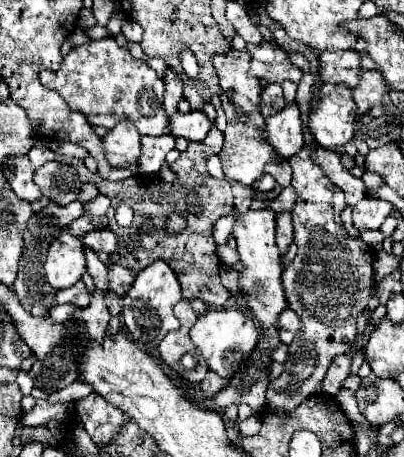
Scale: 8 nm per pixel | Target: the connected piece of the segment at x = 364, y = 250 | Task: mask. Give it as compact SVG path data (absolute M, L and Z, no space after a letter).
M303 147L289 163L293 169L291 187L297 193L293 207L297 257L283 269L281 283L287 307L301 317L303 339L289 343L285 371L267 389L267 403L277 411L295 409L305 401L323 381L333 357L353 349L357 315L367 307L373 285L373 249L365 241L349 237L341 223L341 211L347 207L343 191L313 163L309 147Z

